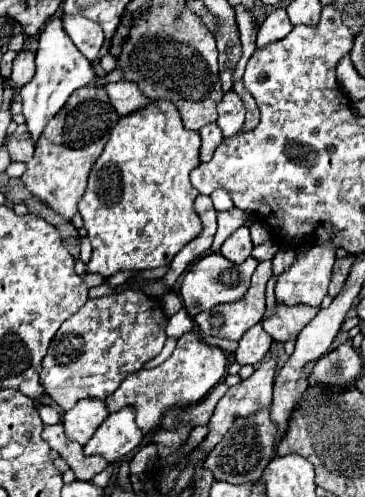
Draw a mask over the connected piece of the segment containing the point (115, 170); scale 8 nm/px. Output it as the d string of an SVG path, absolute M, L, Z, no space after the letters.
M152 101L146 109L140 109L136 113L130 113L130 115L122 117L116 123L116 127L112 129L110 141L104 147L104 153L94 163L94 167L90 171L90 179L88 179L88 189L86 189L84 197L78 201L78 211L80 211L82 219L84 219L84 227L88 231L90 243L92 243L92 257L86 263L86 271L88 273L98 273L102 277L110 277L110 275L114 275L118 271L144 271L144 269L154 269L154 267L168 267L172 263L174 255L186 243L190 243L194 237L198 237L202 233L200 217L194 211L194 199L198 195L198 189L192 187L192 183L190 183L190 171L194 167L198 167L198 165L200 165L200 135L198 135L198 131L184 129L180 113L178 113L178 109L170 101Z

